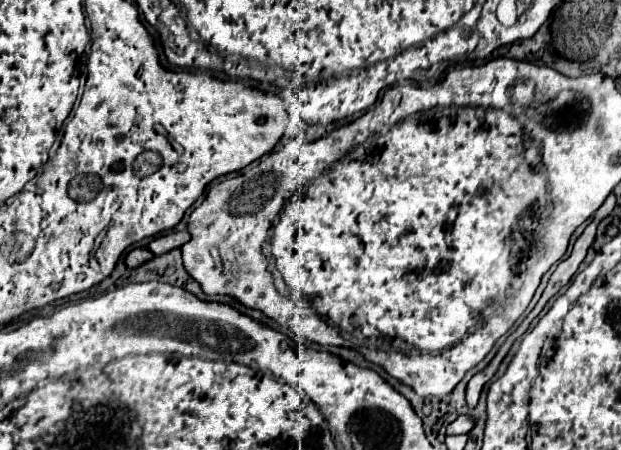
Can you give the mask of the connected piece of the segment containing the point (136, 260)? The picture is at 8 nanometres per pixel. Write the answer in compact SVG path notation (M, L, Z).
M135 248L135 250L131 250L131 252L127 254L125 264L127 264L129 268L137 268L137 266L145 264L145 262L151 260L151 258L153 258L153 254L151 254L147 248Z

